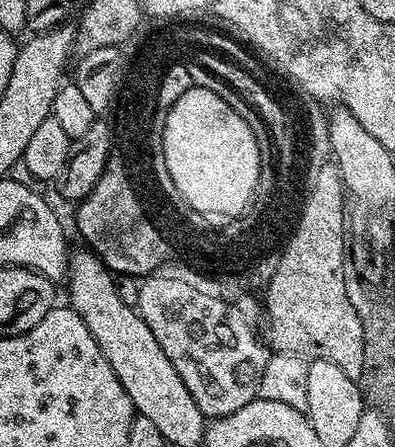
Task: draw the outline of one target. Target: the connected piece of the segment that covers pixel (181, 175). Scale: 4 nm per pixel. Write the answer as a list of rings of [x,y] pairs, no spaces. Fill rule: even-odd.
[[[200,84],[193,85],[190,92],[181,96],[168,112],[163,138],[165,165],[176,182],[177,190],[193,209],[206,216],[215,214],[216,219],[238,219],[247,214],[246,210],[251,206],[247,198],[255,198],[260,187],[257,175],[261,166],[255,162],[259,142],[250,124],[217,91],[206,90]]]

